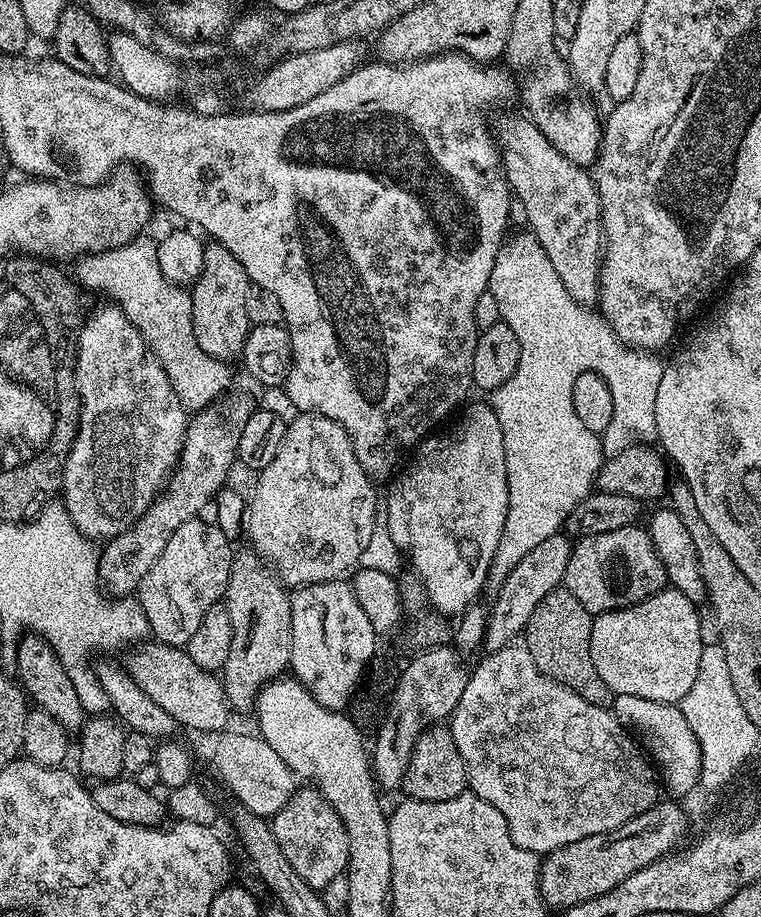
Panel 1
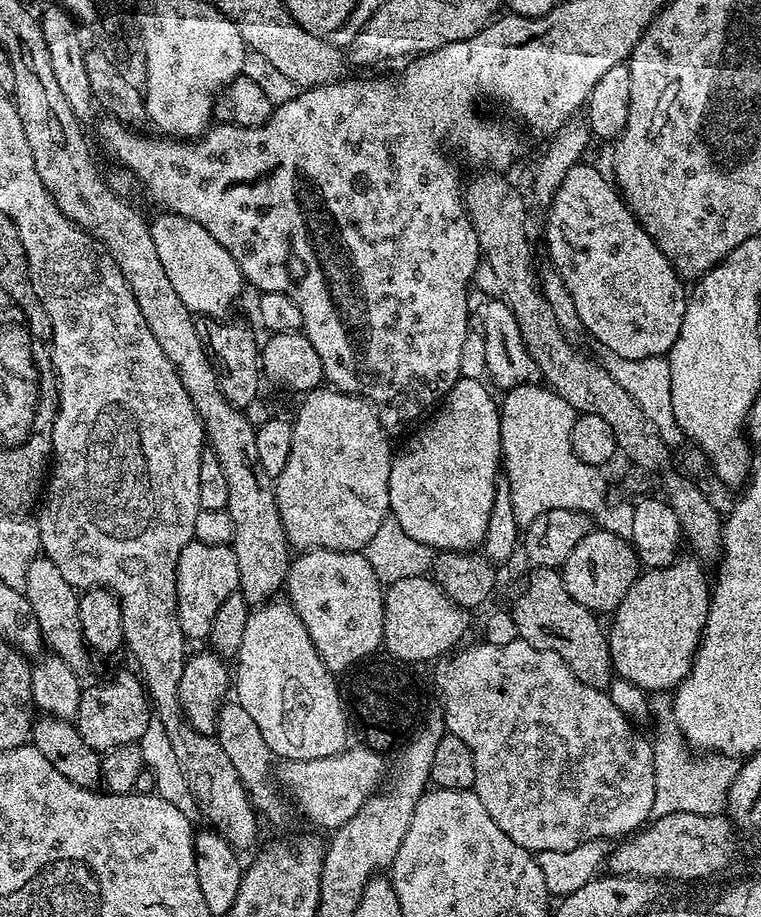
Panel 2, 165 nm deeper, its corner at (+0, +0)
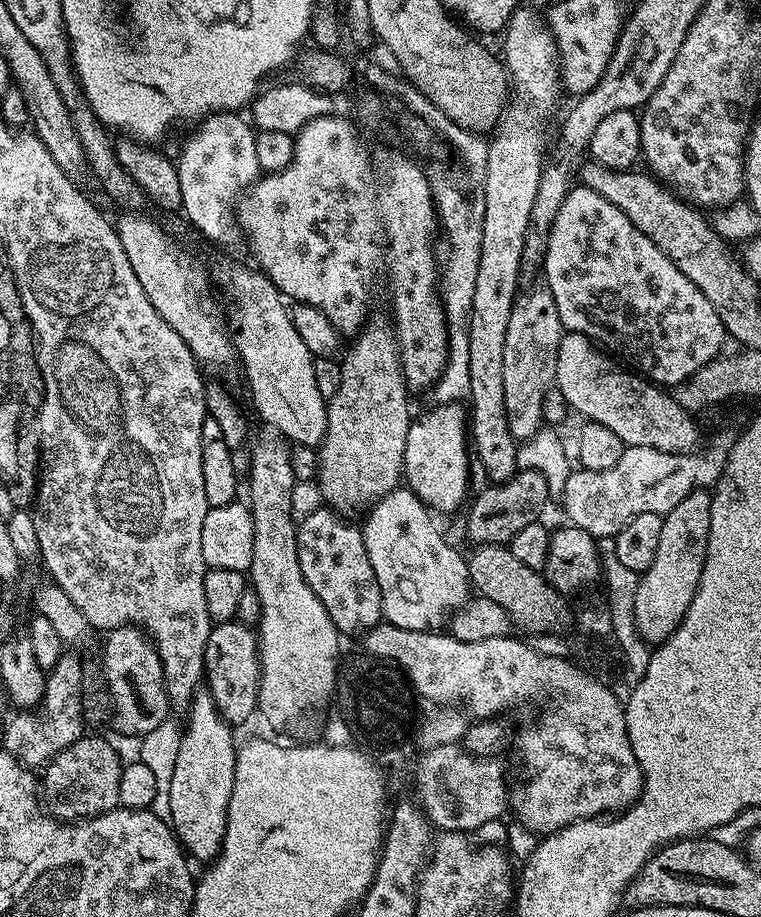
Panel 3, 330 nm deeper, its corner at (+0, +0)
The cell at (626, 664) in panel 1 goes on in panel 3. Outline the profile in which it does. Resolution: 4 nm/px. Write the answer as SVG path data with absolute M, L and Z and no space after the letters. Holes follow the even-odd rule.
M696 488L674 510L665 514L662 534L658 541L658 554L654 563L637 582L634 595L634 622L637 633L649 645L659 646L679 624L698 590L702 578L702 566L706 562L706 546L710 534L710 506L712 494L709 489Z

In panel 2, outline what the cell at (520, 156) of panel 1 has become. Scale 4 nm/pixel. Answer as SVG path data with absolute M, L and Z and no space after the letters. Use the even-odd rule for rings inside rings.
M581 162L562 178L562 186L558 186L546 209L548 225L544 228L544 236L548 239L551 267L556 268L574 298L583 331L592 335L604 352L613 352L618 358L667 357L674 346L674 338L678 338L678 330L682 330L682 318L686 314L685 281L624 203L613 181L605 176L591 168L588 162Z

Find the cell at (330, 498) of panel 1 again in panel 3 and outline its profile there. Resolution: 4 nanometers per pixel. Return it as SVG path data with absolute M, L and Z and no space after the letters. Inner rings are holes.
M387 323L371 324L351 341L352 349L345 354L344 360L339 361L338 390L328 400L326 434L323 442L318 445L318 485L320 484L320 496L324 499L321 501L332 511L341 514L363 513L377 504L383 496L401 487L406 434L414 419L413 413L408 413L410 393L404 382L404 369L400 367L400 350L396 346L393 329Z

